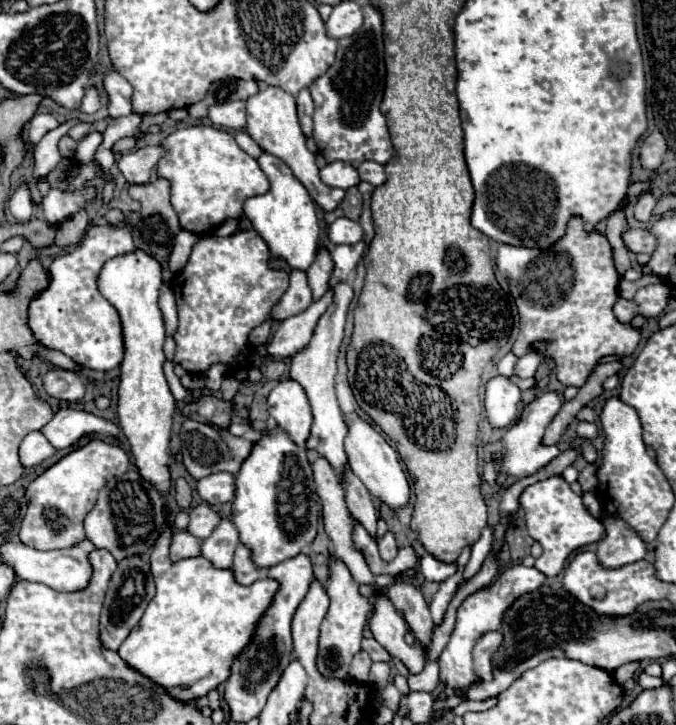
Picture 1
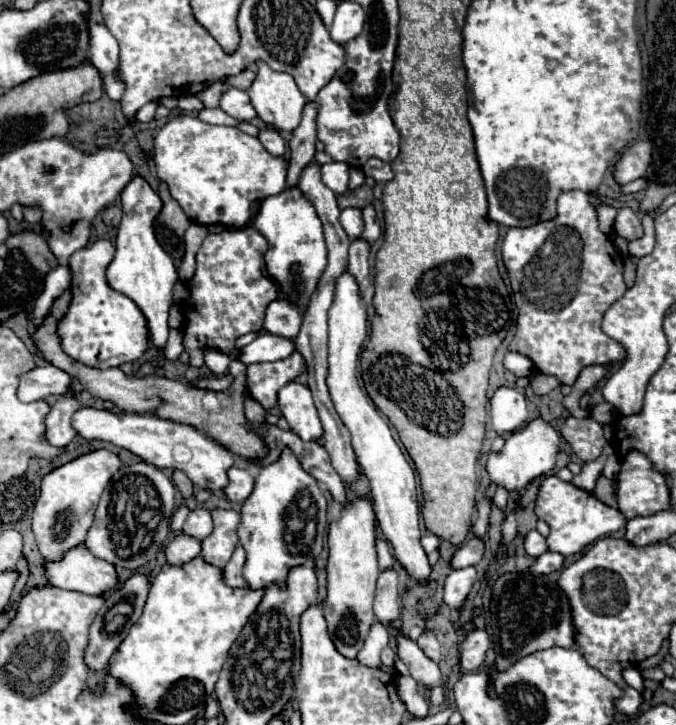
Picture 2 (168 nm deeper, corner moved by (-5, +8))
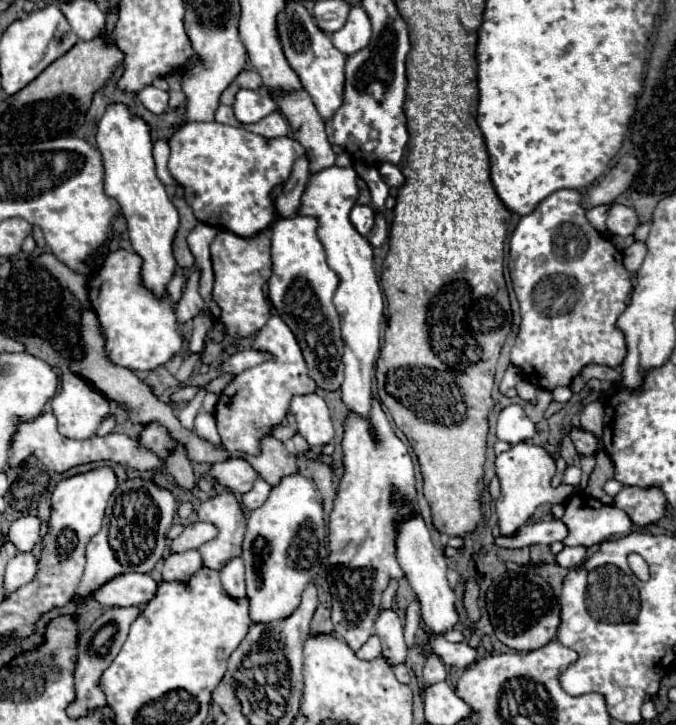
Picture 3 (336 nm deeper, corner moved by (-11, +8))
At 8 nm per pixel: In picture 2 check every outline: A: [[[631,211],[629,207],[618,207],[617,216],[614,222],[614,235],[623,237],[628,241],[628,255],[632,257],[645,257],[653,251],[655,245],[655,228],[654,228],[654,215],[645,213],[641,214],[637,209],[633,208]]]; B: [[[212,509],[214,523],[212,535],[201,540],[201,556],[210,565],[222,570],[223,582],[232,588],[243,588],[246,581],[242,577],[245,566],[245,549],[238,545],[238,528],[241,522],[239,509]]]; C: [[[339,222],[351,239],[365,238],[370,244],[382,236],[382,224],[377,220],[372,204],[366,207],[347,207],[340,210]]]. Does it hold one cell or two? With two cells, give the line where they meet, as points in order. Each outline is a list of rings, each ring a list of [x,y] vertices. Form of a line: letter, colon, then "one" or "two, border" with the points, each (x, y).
A: two, border (641, 214), (642, 234), (628, 242)
B: two, border (238, 545), (222, 567), (222, 570)
C: two, border (362, 208), (363, 229), (360, 237)

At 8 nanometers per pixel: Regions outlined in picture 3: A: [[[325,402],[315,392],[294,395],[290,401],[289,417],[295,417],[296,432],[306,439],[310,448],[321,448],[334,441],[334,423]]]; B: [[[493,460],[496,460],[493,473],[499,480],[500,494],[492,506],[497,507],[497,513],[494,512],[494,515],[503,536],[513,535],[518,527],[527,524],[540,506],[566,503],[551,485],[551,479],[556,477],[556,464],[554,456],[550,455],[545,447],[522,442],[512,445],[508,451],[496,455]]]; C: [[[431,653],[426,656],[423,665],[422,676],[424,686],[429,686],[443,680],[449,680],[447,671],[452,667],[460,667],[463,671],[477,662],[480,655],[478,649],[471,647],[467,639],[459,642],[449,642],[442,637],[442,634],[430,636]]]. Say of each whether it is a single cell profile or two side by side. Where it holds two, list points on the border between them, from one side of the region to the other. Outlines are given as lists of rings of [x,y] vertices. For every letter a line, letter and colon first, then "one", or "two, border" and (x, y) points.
A: one
B: one
C: two, border (432, 652), (440, 660), (449, 669)

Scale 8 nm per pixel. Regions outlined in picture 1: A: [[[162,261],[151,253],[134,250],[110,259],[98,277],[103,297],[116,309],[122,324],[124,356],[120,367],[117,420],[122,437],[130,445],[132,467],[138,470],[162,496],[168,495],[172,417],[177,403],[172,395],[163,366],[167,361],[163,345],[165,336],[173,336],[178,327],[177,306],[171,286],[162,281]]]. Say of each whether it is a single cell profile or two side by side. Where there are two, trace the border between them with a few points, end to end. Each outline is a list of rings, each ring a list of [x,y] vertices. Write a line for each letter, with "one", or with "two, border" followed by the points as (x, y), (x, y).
A: two, border (163, 283), (158, 289), (158, 308), (161, 312), (165, 335)

